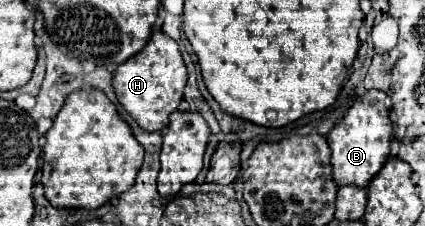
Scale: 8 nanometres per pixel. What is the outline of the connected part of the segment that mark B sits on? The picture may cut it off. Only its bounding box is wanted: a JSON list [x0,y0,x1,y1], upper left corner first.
[327,89,393,187]

